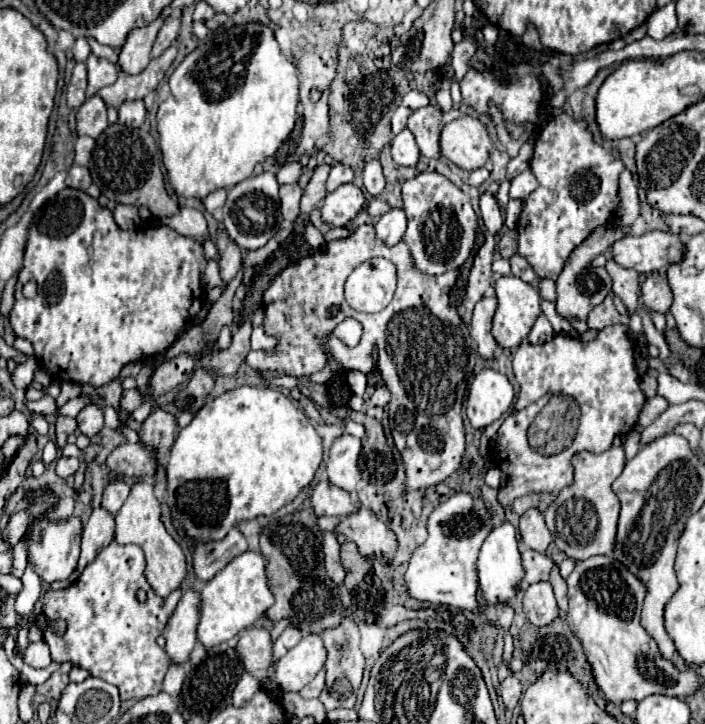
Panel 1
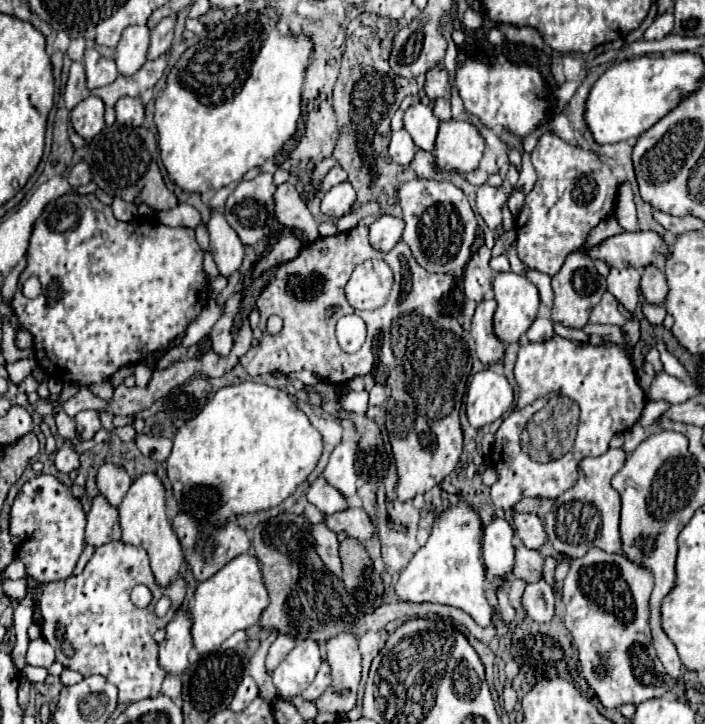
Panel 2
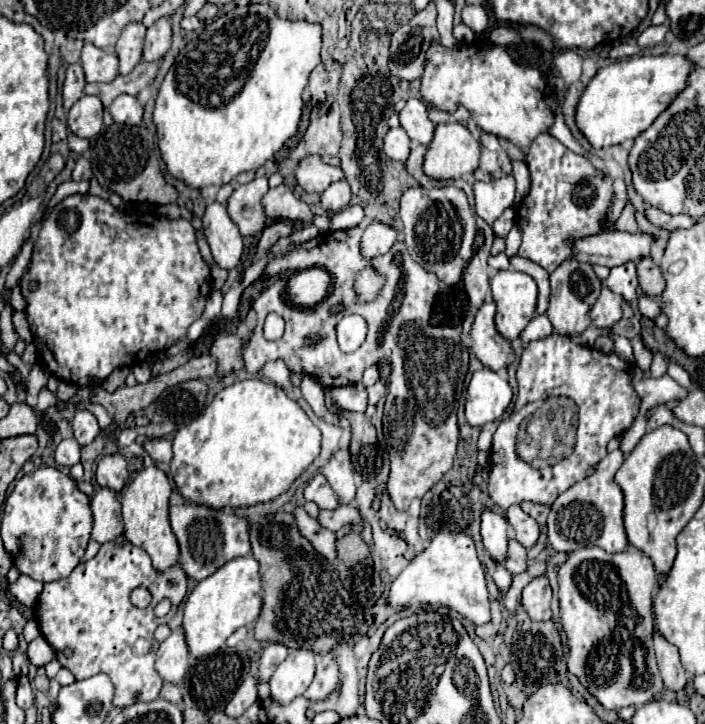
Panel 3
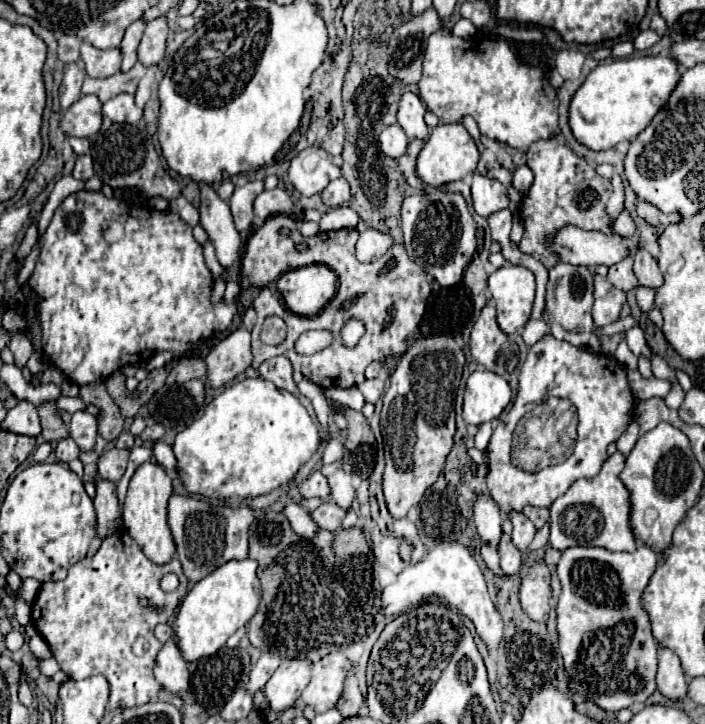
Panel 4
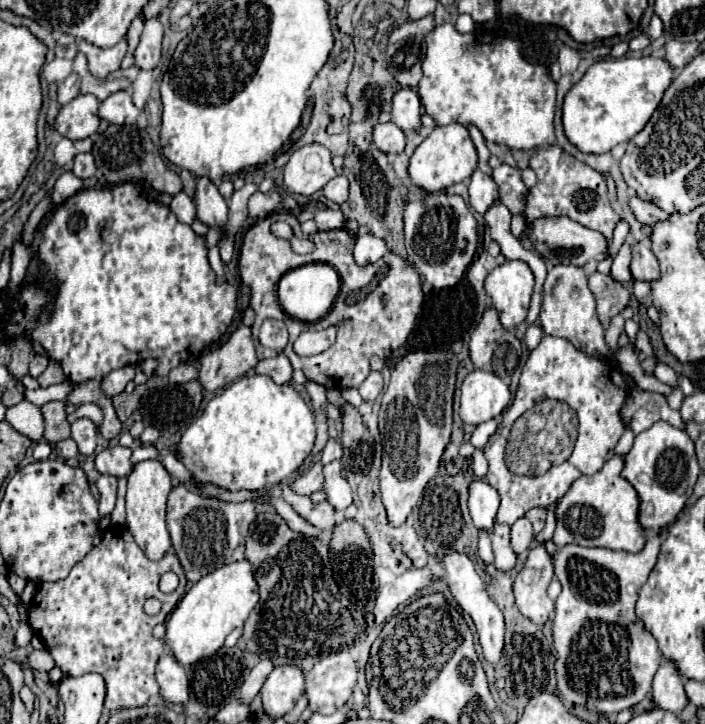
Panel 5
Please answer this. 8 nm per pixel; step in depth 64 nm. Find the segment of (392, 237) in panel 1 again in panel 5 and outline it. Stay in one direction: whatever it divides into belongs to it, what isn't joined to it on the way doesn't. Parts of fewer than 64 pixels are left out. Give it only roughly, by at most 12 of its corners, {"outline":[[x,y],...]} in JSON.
{"outline":[[364,234],[356,238],[354,260],[372,264],[388,252],[384,240]]}

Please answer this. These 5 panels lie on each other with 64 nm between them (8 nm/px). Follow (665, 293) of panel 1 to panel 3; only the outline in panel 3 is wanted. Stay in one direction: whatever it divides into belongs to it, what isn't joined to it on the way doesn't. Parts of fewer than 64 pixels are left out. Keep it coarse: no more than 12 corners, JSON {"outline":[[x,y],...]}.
{"outline":[[650,256],[638,260],[642,292],[658,298],[666,288],[662,270]]}

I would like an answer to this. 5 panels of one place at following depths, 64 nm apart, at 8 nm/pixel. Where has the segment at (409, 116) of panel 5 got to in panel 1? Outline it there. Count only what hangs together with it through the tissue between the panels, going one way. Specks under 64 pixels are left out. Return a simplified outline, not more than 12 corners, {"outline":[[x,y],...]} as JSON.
{"outline":[[412,110],[408,130],[422,156],[440,158],[442,112]]}

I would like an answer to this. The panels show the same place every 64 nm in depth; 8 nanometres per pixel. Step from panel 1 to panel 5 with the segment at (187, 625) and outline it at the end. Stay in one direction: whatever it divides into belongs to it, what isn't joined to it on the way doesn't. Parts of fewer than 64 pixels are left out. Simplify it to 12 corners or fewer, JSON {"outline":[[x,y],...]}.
{"outline":[[172,654],[156,666],[160,696],[168,704],[188,702],[186,670]]}

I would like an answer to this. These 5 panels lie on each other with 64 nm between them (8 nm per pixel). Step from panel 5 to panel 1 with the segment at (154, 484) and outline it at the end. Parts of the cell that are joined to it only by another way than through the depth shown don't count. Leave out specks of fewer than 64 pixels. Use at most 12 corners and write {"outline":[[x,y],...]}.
{"outline":[[152,482],[116,514],[118,544],[138,544],[158,596],[184,582],[186,558],[162,524]]}

